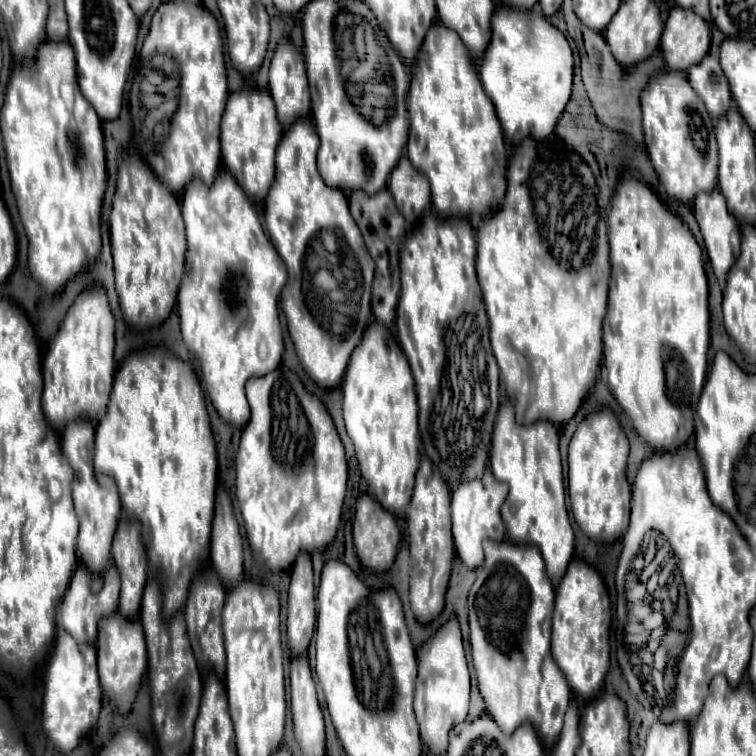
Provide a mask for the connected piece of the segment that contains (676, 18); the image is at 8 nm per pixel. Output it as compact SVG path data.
M673 6L665 22L663 36L661 36L661 50L665 54L667 68L685 72L689 66L699 64L703 60L703 56L709 52L709 46L711 46L711 26L701 16L697 16L693 10Z

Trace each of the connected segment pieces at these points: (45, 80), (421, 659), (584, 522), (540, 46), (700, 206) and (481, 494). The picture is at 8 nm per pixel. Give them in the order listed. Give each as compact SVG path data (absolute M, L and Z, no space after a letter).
M45 38L33 64L25 68L17 64L1 108L1 130L5 140L7 164L13 194L17 198L21 222L29 238L29 270L31 276L47 290L59 292L65 282L75 278L81 270L89 270L101 250L101 204L105 194L105 148L101 134L101 120L91 104L83 98L77 86L75 54L69 40L53 42Z
M451 616L427 642L423 642L417 654L417 666L415 716L421 730L421 740L435 754L443 754L447 750L449 732L457 724L465 722L469 708L469 668L457 616Z
M599 408L587 414L577 426L569 444L569 498L573 518L593 540L613 542L621 538L629 522L631 486L627 482L627 434L611 408Z
M497 6L491 20L489 48L479 64L479 76L509 140L543 140L553 132L571 96L573 68L575 60L567 38L543 14Z
M717 188L713 192L699 192L697 200L693 200L693 210L715 274L723 278L739 256L739 224L733 220L733 216L729 216L729 208L725 208L725 196L721 196Z
M483 478L469 480L459 484L451 494L451 518L453 518L453 540L457 556L463 560L467 568L479 568L483 564L483 542L495 540L501 542L505 538L505 526L501 522L501 506L507 498L507 488L497 482L497 492L491 492Z

